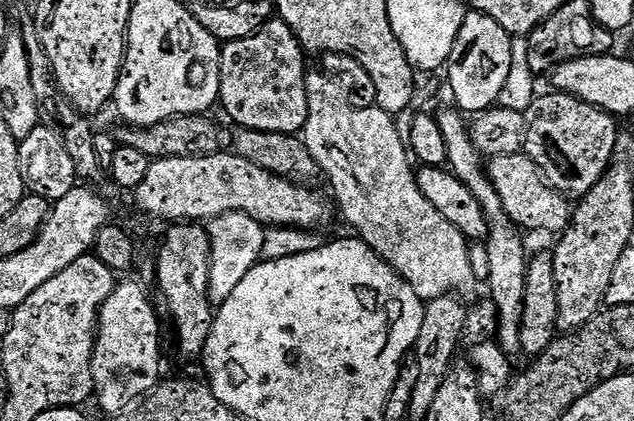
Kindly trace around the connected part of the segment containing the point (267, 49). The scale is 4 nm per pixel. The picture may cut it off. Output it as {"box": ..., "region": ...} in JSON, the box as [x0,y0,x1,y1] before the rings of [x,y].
{"box":[219,17,309,135],"region":[[[278,17],[269,20],[253,37],[241,41],[224,43],[219,57],[221,69],[221,89],[219,103],[223,111],[232,119],[235,127],[248,127],[265,133],[285,133],[299,135],[309,117],[309,93],[307,92],[307,73],[309,64],[305,49],[299,44],[299,38]]]}

